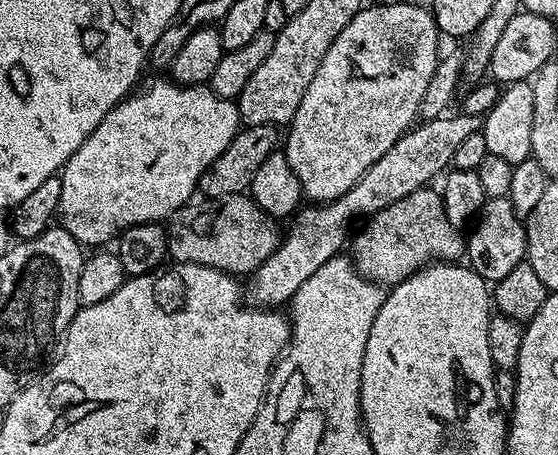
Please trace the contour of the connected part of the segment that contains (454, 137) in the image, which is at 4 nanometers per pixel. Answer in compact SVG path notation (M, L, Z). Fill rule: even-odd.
M452 114L427 119L411 127L399 137L396 145L392 145L392 149L388 149L388 153L384 153L384 157L380 157L380 161L376 161L376 165L368 168L364 177L360 177L348 193L330 203L303 206L289 224L290 232L287 235L285 232L272 257L268 257L268 261L264 261L249 276L250 288L245 288L245 298L259 309L278 309L289 304L296 289L300 289L300 285L304 285L304 281L308 281L308 277L312 277L324 261L332 261L332 257L343 254L342 246L351 242L355 228L388 205L396 205L400 197L408 197L408 193L416 193L427 186L431 182L429 179L437 180L451 166L452 153L456 153L458 146L470 134L482 129L483 116Z

